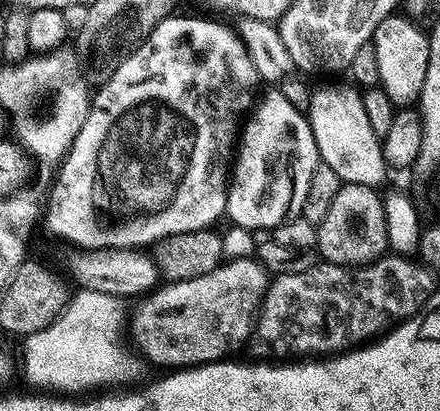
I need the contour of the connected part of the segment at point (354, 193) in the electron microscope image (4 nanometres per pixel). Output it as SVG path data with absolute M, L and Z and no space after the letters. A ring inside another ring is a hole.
M340 184L337 196L325 219L317 226L319 244L317 253L324 262L333 265L358 267L369 265L388 252L385 207L378 188L370 185Z

